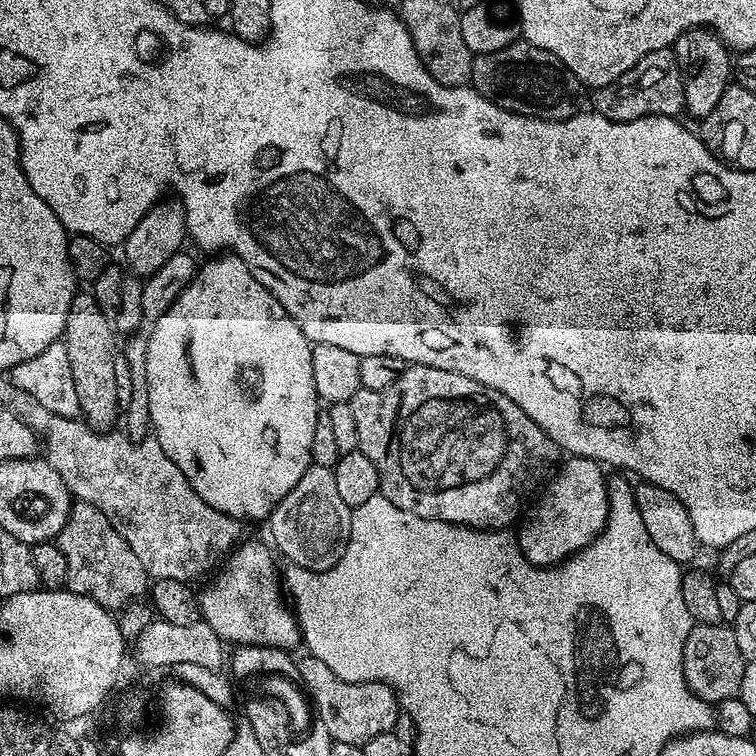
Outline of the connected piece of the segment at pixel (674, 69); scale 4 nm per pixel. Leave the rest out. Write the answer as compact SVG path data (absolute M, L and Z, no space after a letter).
M671 47L646 54L626 74L591 93L591 111L614 122L630 122L647 116L679 117L684 112L684 75Z

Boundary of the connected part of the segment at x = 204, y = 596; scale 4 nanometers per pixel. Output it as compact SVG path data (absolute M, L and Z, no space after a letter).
M237 543L219 571L211 577L212 584L206 585L204 592L202 588L199 593L204 623L232 646L265 644L271 648L299 649L302 644L300 621L286 599L282 572L279 567L276 569L277 557L273 549L267 543L244 543Z

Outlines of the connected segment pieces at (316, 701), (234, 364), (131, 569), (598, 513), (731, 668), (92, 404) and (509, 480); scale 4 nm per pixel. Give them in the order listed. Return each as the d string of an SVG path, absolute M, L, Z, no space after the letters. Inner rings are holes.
M304 654L298 660L298 680L306 693L318 722L326 726L337 744L362 746L378 734L386 734L397 727L396 719L402 716L402 709L395 690L388 684L374 682L346 682L311 654Z
M220 254L209 264L201 263L196 276L178 294L178 298L151 325L152 333L147 333L147 381L150 386L150 418L154 429L154 438L170 454L174 466L186 474L190 486L206 502L206 506L214 506L214 510L222 510L222 514L232 516L238 522L244 520L267 521L272 511L298 486L298 478L306 474L306 470L312 467L312 455L310 454L310 442L314 442L314 422L316 421L316 410L318 397L314 390L314 374L310 367L310 354L312 353L312 341L302 334L298 322L286 314L282 302L254 278L254 274L236 256L231 254Z
M76 500L66 518L66 526L62 526L58 543L62 554L66 554L69 592L88 595L109 610L123 610L127 604L139 601L143 592L145 595L149 591L147 570L138 562L134 550L126 546L126 538L114 530L110 518L106 518L98 506Z
M568 456L565 461L555 469L554 475L535 497L536 505L527 509L529 512L528 517L527 512L523 517L524 525L523 520L519 525L518 543L522 554L539 568L558 565L585 548L600 535L608 521L608 480L604 476L605 469L597 460L581 456Z
M693 623L690 634L686 634L686 646L682 652L682 668L690 691L707 704L717 705L723 700L739 696L742 686L745 658L738 650L735 627L727 623Z
M77 291L70 302L62 342L70 354L70 370L74 373L74 387L78 390L80 416L89 428L108 430L121 419L118 404L117 379L114 378L114 360L118 355L118 333L113 321L102 314L98 302L94 302L91 291Z
M408 364L398 378L398 382L386 386L386 390L366 390L360 387L358 394L354 394L350 403L354 410L354 423L358 426L358 451L366 454L366 458L370 458L370 462L374 462L374 470L378 470L379 495L394 502L394 506L398 506L410 514L418 514L427 520L465 524L467 528L507 529L512 526L508 524L514 523L513 525L515 525L517 523L518 517L525 507L524 499L528 495L531 497L545 483L546 477L558 464L556 443L544 433L542 426L538 426L538 422L534 422L534 418L530 418L521 408L514 406L514 402L510 402L510 398L506 398L506 394L502 394L498 390L490 390L490 386L482 386L482 382L474 382L474 378L466 378L466 374L454 374L450 370L438 370L434 366L425 364Z

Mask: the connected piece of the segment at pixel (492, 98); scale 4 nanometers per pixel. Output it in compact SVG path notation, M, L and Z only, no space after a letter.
M517 42L497 52L476 54L470 84L482 98L514 114L539 120L568 120L578 111L576 75L561 60L554 58L554 54L527 42Z

